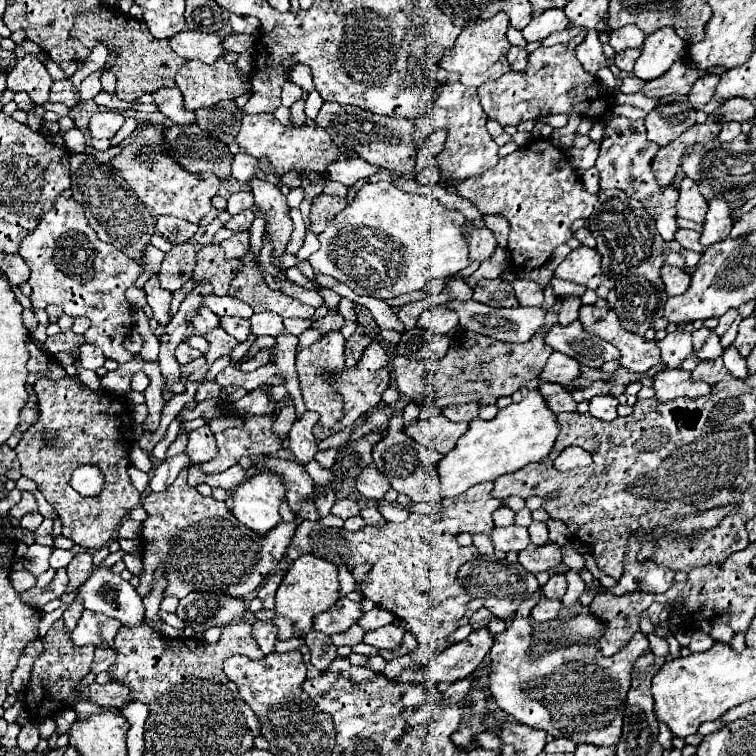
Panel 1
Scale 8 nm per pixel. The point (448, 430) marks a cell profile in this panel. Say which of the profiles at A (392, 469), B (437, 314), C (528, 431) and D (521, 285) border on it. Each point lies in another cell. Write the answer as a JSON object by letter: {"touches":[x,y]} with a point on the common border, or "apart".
{"A":{"touches":[421,444]},"B":"apart","C":{"touches":[457,440]},"D":"apart"}

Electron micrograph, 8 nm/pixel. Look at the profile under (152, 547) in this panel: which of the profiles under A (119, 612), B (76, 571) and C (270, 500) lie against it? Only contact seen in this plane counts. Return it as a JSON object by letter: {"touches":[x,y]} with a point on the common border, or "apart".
{"A":{"touches":[138,593]},"B":"apart","C":{"touches":[251,529]}}

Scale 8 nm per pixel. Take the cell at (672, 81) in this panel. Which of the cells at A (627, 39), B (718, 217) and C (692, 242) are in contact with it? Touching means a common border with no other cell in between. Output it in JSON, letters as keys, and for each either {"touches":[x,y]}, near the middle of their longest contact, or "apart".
{"A":"apart","B":"apart","C":"apart"}

